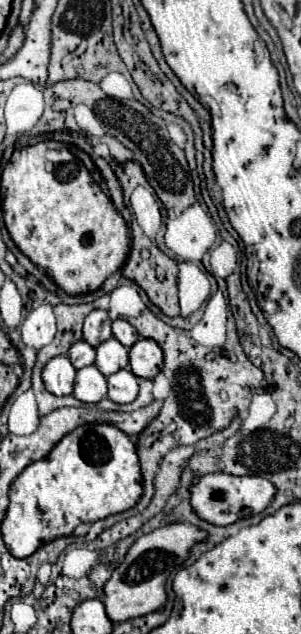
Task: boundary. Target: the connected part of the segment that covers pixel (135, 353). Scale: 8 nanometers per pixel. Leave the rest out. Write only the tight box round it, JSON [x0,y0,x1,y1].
[129,338,163,380]

